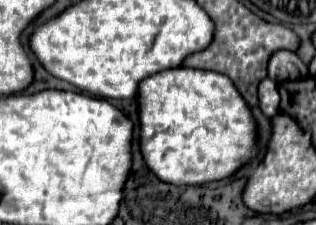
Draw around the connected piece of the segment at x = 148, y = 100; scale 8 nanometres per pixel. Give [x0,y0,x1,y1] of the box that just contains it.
[139,67,265,185]

